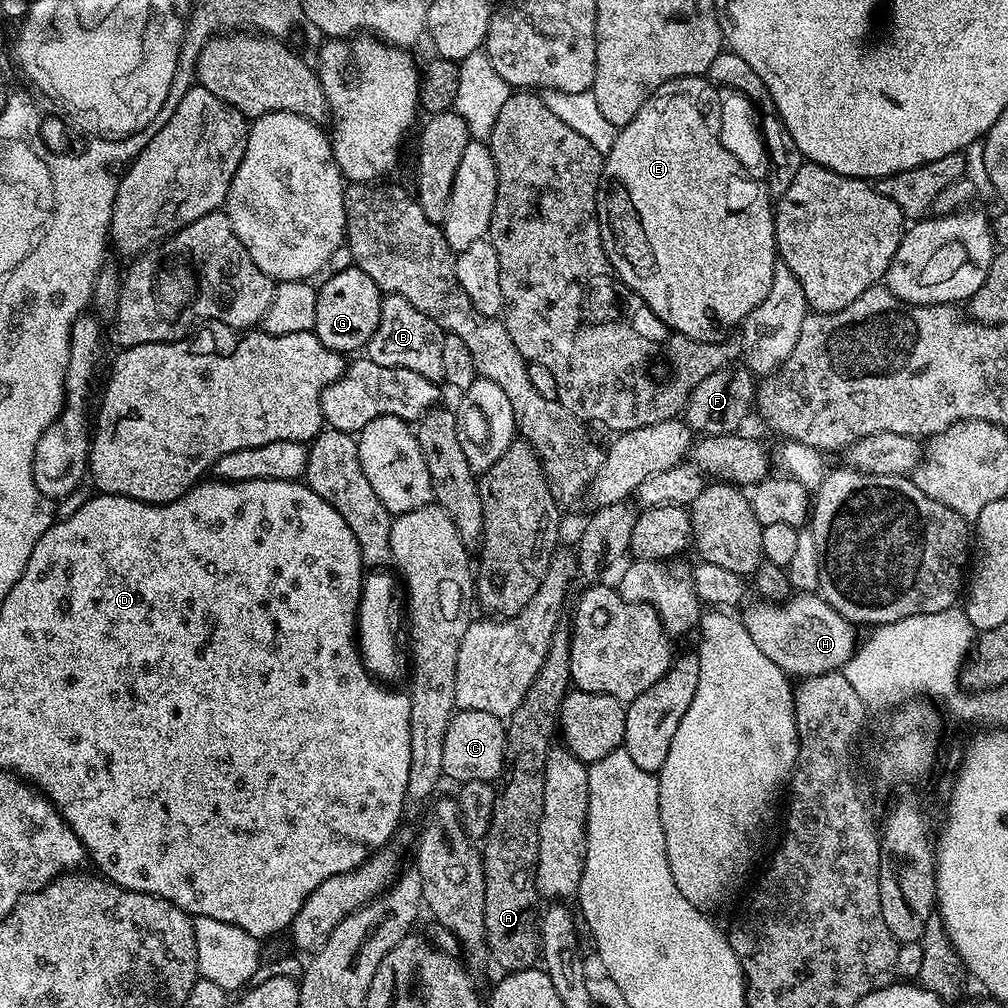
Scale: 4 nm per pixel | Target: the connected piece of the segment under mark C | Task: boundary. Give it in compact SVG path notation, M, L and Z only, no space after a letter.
M466 711L453 713L443 738L442 766L444 776L456 784L466 781L495 781L502 773L505 754L505 721L485 711Z

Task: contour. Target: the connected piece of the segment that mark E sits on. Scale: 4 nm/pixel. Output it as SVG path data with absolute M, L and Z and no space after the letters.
M684 76L681 80L671 80L662 86L658 86L658 90L654 90L654 94L650 94L650 98L646 98L646 102L642 102L642 110L638 110L638 114L634 114L634 118L625 128L617 131L614 146L604 156L604 169L600 175L600 185L596 191L596 215L600 217L601 225L604 227L603 231L600 233L600 237L604 243L608 261L612 263L612 269L616 271L618 279L621 280L627 288L637 292L642 298L642 302L646 302L646 306L650 311L652 311L653 314L672 332L681 332L683 336L690 338L691 340L710 340L715 342L721 339L725 334L731 333L737 326L742 325L744 319L746 319L750 312L767 298L767 295L770 293L771 280L775 276L775 270L778 265L778 253L776 250L776 221L774 219L773 197L768 195L768 189L761 181L752 180L751 177L744 172L742 165L737 162L735 156L730 154L730 151L723 148L722 142L714 131L713 125L711 123L708 125L707 118L700 113L700 99L704 96L704 84L706 85L704 76Z

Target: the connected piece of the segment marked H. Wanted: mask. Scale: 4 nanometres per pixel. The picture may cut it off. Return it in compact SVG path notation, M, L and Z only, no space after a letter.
M799 593L793 595L785 602L756 602L742 614L744 626L750 638L757 643L758 650L766 655L766 658L774 662L792 678L804 679L808 676L839 671L853 655L857 645L857 629L852 621L842 618L840 614L824 598L813 593Z

